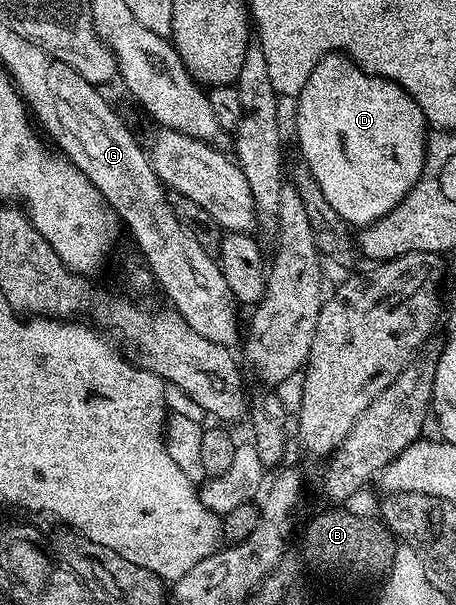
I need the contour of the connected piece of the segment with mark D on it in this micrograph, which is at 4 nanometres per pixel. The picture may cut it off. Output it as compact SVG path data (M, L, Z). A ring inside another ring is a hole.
M334 53L324 57L313 75L309 77L305 87L299 92L297 104L299 106L295 109L295 133L299 136L299 149L303 152L302 164L309 167L313 179L319 184L321 195L327 200L329 207L333 207L333 211L337 211L337 215L341 215L341 219L348 225L364 227L371 225L374 221L381 220L383 216L393 211L403 200L408 198L408 193L415 185L420 184L425 173L424 161L428 147L429 126L421 107L417 107L411 94L405 92L397 83L387 81L383 77L373 77L370 73L365 73L352 64L344 54Z

